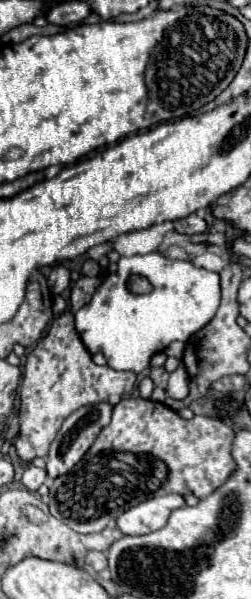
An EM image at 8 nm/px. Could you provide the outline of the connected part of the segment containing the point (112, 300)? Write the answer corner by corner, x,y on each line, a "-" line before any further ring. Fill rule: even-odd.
152,252
144,256
122,256
118,260
118,270
104,278
92,300
82,306
74,318
76,330
90,354
104,354
108,366
114,370
142,372
148,368
148,362
154,354
164,352
176,340
186,342
194,332
198,332
198,328
204,328
214,318
216,306
219,306
219,274
198,268
190,260
170,260
160,252
-
134,274
148,278
154,290
150,294
132,294
128,290
128,278

